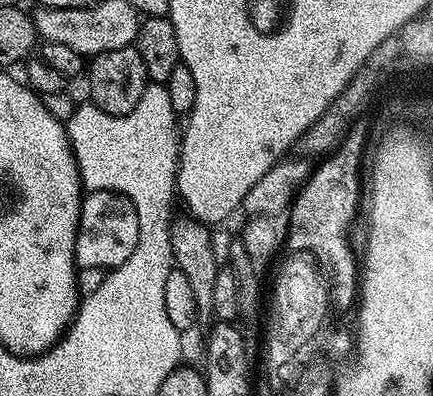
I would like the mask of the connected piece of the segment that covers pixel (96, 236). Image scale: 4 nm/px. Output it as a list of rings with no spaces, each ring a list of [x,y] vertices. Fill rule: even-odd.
[[[90,191],[84,196],[79,212],[75,240],[75,264],[79,269],[97,267],[104,271],[116,269],[137,247],[137,210],[125,195],[117,191]]]

